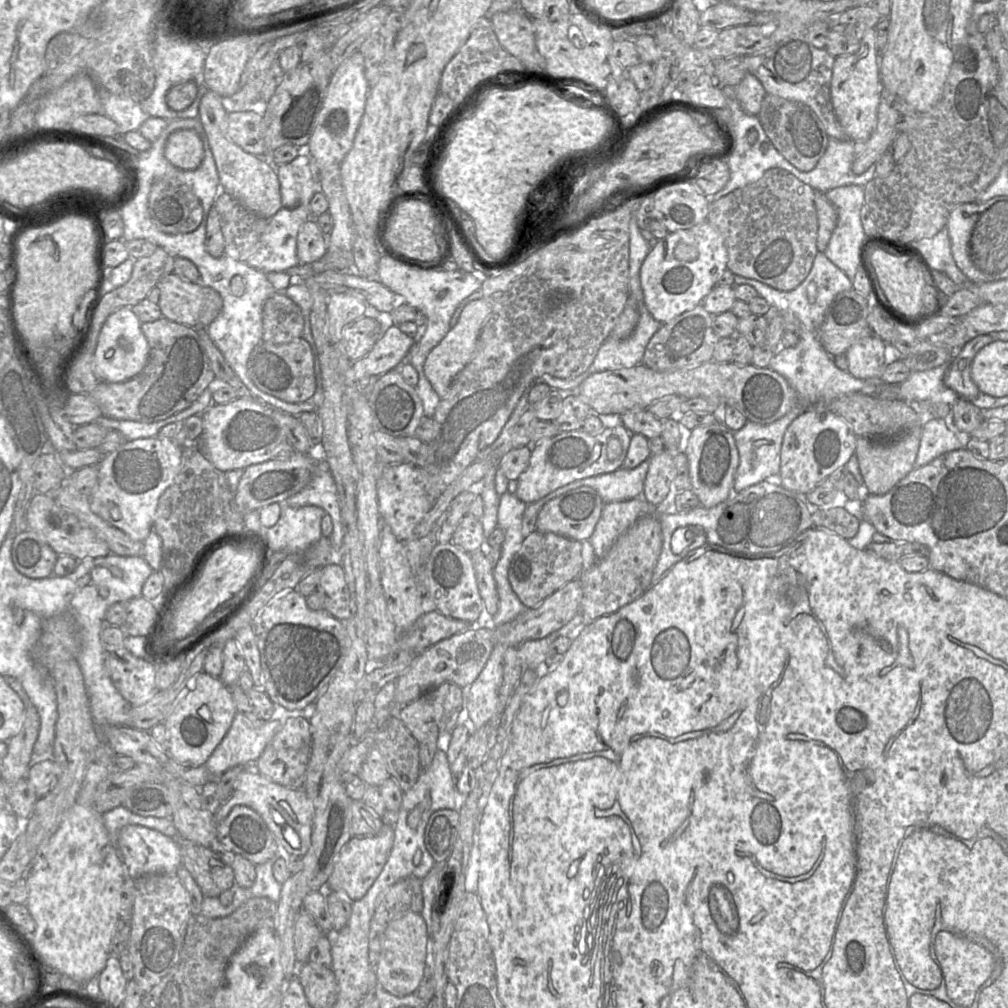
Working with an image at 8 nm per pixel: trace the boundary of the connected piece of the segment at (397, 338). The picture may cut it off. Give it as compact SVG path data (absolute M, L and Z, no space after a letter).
M394 323L383 329L372 350L352 363L355 379L358 381L365 376L381 376L395 369L414 343L414 338L403 333Z

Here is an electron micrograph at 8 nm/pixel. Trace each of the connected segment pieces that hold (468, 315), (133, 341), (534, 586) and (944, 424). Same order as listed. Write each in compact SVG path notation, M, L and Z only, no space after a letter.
M484 299L471 301L462 310L456 325L428 354L424 363L424 373L440 398L446 395L455 376L473 357L480 332L490 313L491 307Z
M121 307L107 318L100 331L94 353L93 372L98 381L124 382L143 370L150 348L141 330L141 324L131 307Z
M534 531L526 536L508 569L509 583L526 608L535 608L582 571L582 544L552 532Z
M932 418L924 422L915 467L924 466L940 455L963 448L948 419Z

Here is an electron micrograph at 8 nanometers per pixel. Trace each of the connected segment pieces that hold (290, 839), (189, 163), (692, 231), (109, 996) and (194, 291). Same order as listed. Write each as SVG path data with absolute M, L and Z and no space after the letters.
M254 768L244 769L234 783L229 800L213 814L216 823L223 821L236 805L256 811L274 835L279 847L290 854L303 857L311 847L314 805L303 788L288 788L262 776Z
M177 130L167 139L164 156L179 169L195 170L201 165L204 158L203 142L193 130Z
M707 221L689 229L668 233L650 249L640 268L640 283L647 310L656 321L664 324L685 311L695 308L716 286L717 280L727 269L727 260L723 237Z
M109 956L98 977L102 998L113 1007L121 1006L128 981L123 975L118 957Z
M171 273L163 276L156 284L156 287L160 290L159 307L161 313L163 317L167 318L170 321L186 325L195 329L207 328L221 312L223 304L221 296L214 289L201 284L201 278L200 283L191 283L186 282L180 279L174 273Z

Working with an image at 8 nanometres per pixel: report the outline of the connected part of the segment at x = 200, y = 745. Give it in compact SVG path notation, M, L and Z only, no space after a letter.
M201 671L164 721L170 742L170 755L184 765L205 765L228 732L235 714L230 688L219 677Z

